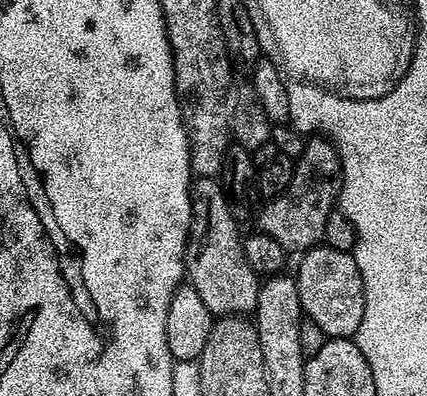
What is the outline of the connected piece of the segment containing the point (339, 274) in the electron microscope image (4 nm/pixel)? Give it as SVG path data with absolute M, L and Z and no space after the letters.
M320 245L302 252L300 259L303 260L299 263L299 272L294 272L293 278L304 316L321 325L328 339L354 337L361 325L361 317L365 317L365 289L354 254Z

